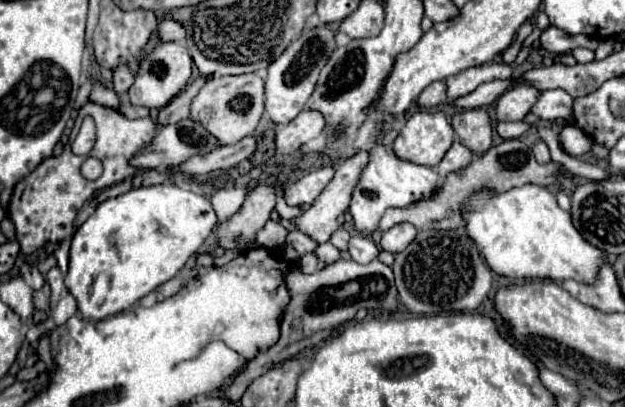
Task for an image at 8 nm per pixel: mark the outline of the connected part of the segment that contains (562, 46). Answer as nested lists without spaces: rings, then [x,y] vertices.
[[[553,24],[547,26],[541,32],[539,42],[551,54],[565,54],[565,52],[571,52],[571,50],[575,50],[579,46],[589,48],[589,50],[595,50],[597,48],[597,40],[595,38],[585,36],[585,34],[567,34],[565,30],[561,30],[561,28],[553,26]]]

